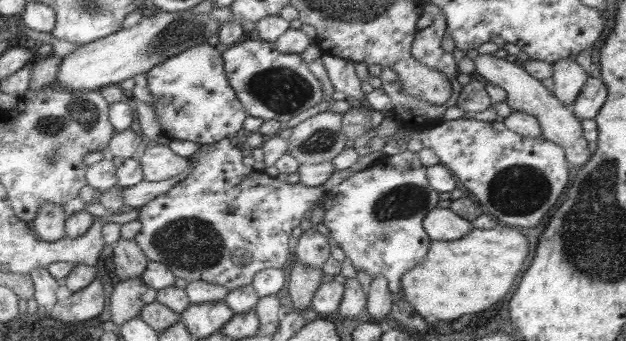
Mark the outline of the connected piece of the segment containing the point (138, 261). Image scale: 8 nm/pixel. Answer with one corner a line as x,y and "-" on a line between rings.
119,238
112,245
112,262
120,281
140,277
148,259
134,239

